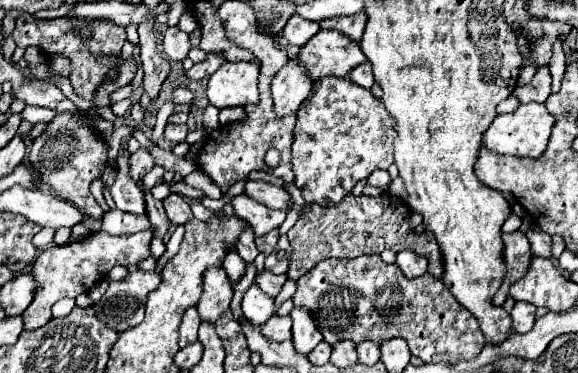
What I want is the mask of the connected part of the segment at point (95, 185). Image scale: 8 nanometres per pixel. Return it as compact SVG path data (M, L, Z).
M94 179L94 181L92 181L92 185L90 185L90 191L92 191L94 199L100 203L100 207L102 207L104 212L106 212L108 209L110 209L110 207L107 205L106 201L104 201L104 195L102 195L102 187L104 187L102 179Z

